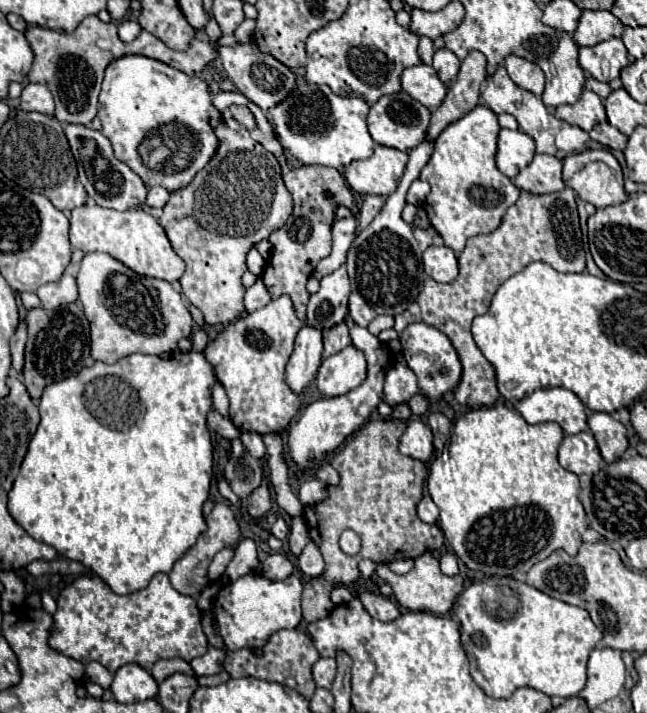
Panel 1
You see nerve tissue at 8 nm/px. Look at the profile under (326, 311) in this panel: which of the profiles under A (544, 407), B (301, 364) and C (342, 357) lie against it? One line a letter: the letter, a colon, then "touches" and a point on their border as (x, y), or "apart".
A: apart
B: touches (313, 326)
C: apart

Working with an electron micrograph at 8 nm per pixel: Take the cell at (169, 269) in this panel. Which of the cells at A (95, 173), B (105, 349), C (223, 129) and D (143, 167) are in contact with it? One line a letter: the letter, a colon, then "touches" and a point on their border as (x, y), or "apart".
A: touches (114, 208)
B: touches (128, 266)
C: touches (172, 247)
D: apart

